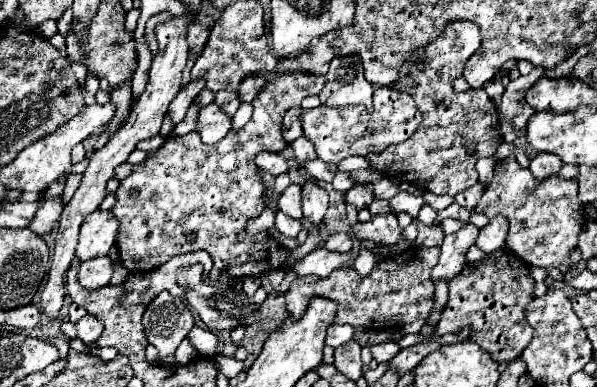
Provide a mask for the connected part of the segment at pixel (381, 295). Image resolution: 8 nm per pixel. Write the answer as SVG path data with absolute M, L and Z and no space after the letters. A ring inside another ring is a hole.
M412 246L400 254L378 260L374 270L364 278L354 274L352 266L336 268L336 272L332 272L328 278L318 278L318 276L296 278L286 292L286 310L294 320L298 320L300 316L304 316L304 308L308 308L308 300L312 300L312 296L324 296L328 300L338 302L338 312L334 322L350 324L354 328L388 330L388 328L400 328L418 318L428 320L434 304L434 294L432 294L434 288L432 288L430 272L436 266L438 256L440 256L440 246L434 248Z

